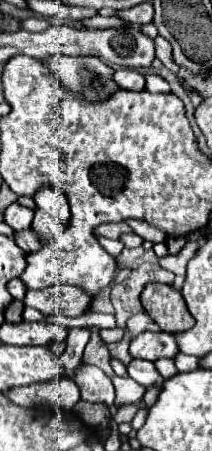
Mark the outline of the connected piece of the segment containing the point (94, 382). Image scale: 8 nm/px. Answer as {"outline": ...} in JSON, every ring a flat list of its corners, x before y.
{"outline":[[81,365,71,377,77,387,81,389,81,399,89,403,103,403,113,405,115,403,115,387,111,379,95,365]]}

